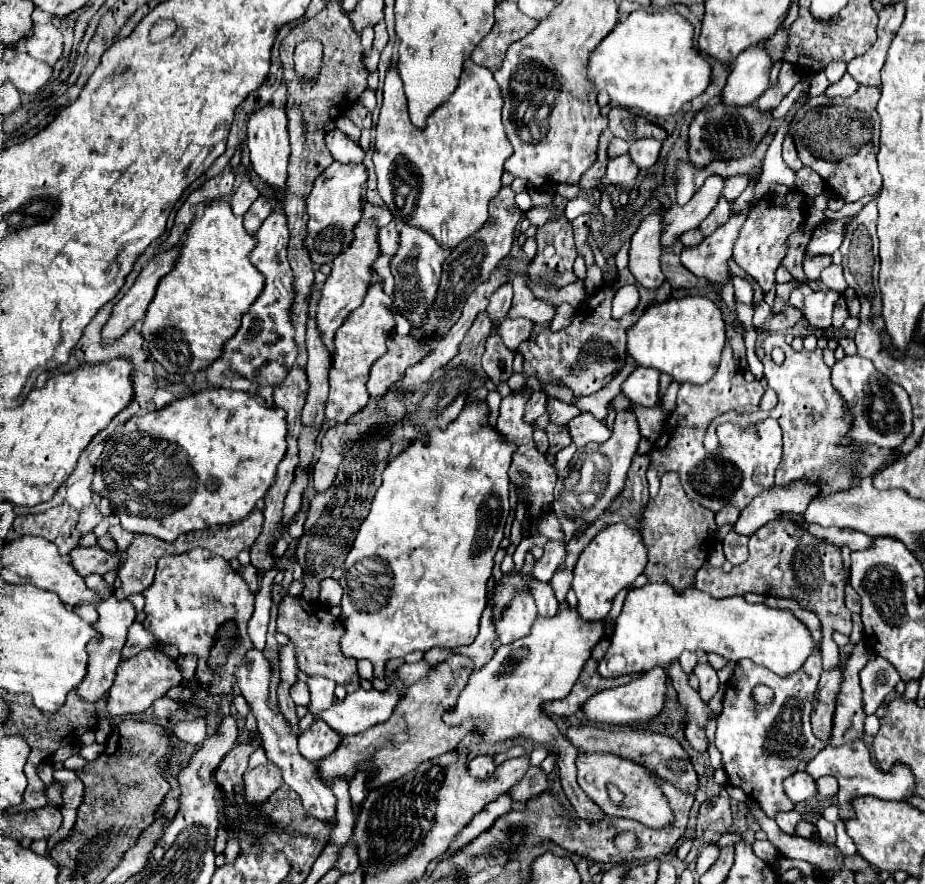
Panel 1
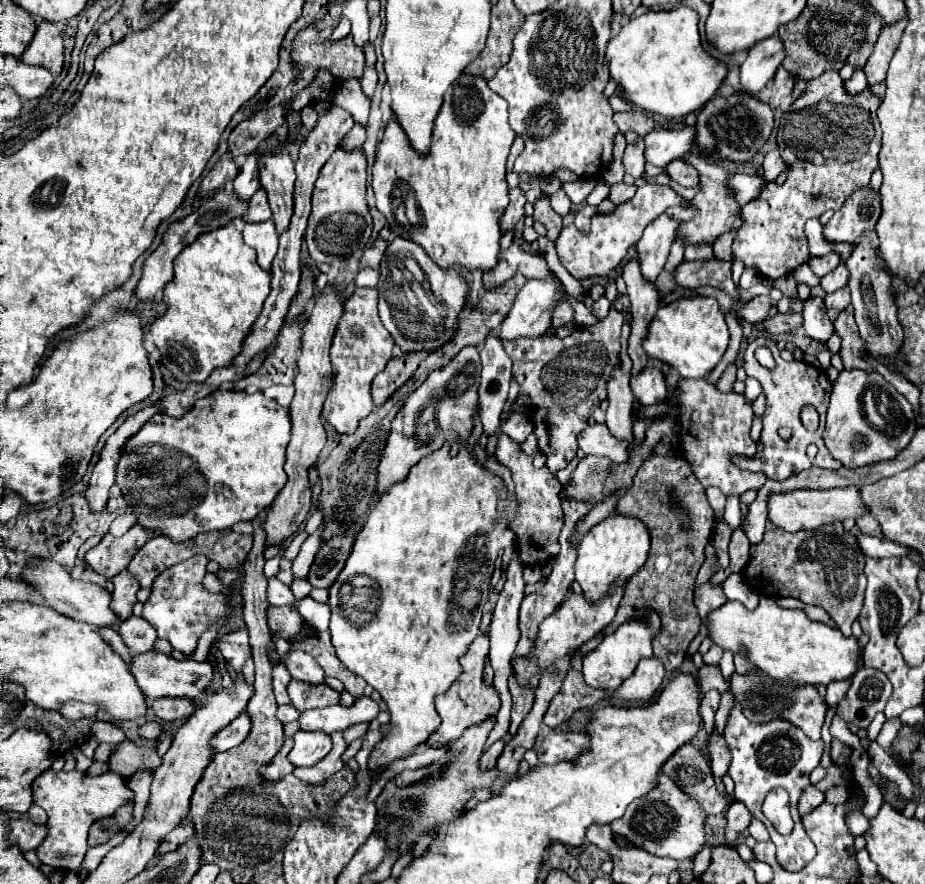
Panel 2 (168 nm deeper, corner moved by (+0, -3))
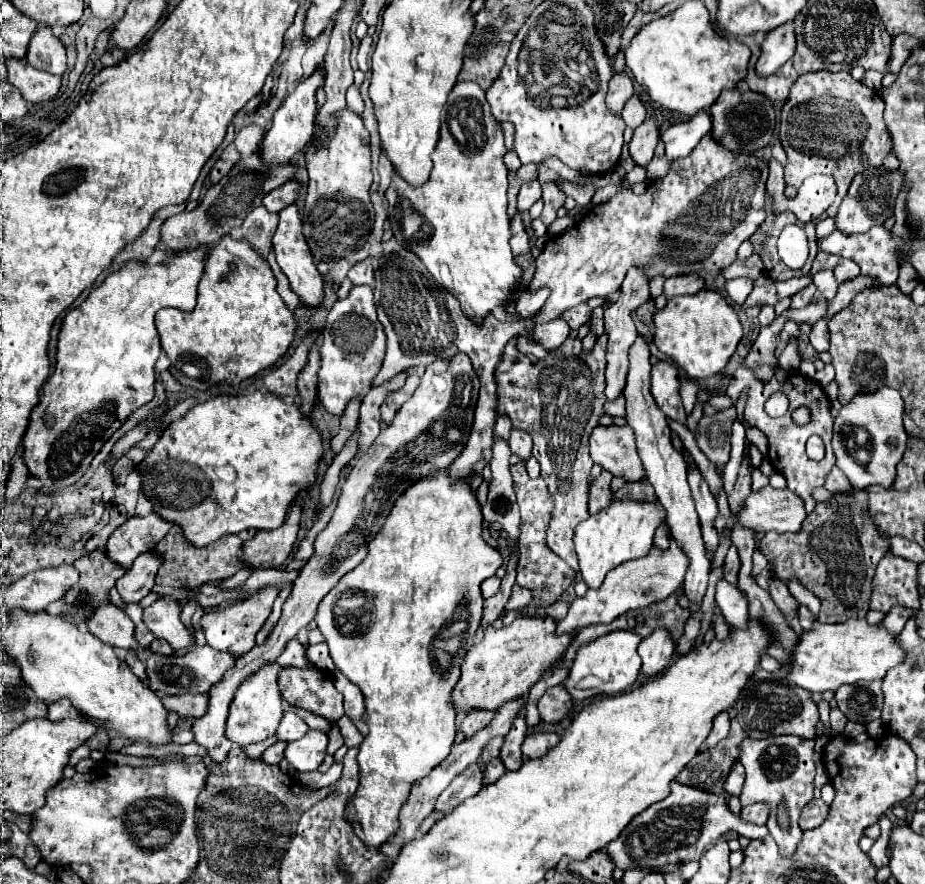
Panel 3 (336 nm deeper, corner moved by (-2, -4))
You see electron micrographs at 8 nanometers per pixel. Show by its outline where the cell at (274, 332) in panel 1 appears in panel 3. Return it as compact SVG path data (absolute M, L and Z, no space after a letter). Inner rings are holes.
M259 205L253 211L249 211L249 215L241 225L243 239L247 239L253 249L257 249L263 257L267 257L267 253L271 251L271 239L277 229L277 223L279 223L279 215Z

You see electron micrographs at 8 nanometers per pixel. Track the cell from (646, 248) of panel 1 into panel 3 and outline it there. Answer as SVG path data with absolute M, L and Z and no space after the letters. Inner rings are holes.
M639 335L637 343L633 343L633 347L629 349L629 375L627 375L627 385L623 389L623 395L627 399L627 425L635 431L637 435L637 447L639 447L639 457L643 461L643 467L647 471L647 481L653 485L655 495L659 499L659 503L665 507L667 511L667 525L671 529L671 535L675 537L675 541L685 547L685 553L689 557L689 569L685 575L685 583L683 583L683 591L685 597L689 599L689 613L695 615L701 609L701 599L705 595L707 589L707 577L709 577L709 557L705 551L705 543L701 537L701 529L699 529L699 517L693 505L693 497L691 497L691 489L687 483L687 467L683 461L683 455L671 445L671 429L667 425L667 417L665 413L659 409L659 405L655 403L653 395L651 395L651 363L649 363L649 345L645 343L645 339Z

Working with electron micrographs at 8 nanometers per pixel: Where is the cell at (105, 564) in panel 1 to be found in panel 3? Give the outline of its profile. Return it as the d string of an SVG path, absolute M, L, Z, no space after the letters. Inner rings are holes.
M155 513L147 517L135 515L111 533L107 541L107 553L109 557L113 557L113 561L129 569L135 557L145 553L145 549L155 547L169 533L169 529L171 523L163 521Z

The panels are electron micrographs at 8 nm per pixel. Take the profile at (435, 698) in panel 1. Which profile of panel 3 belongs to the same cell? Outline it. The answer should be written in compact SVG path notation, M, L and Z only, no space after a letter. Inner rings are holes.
M521 617L509 627L495 631L487 629L485 637L473 645L461 665L461 679L453 691L453 707L457 713L469 713L471 709L495 711L505 701L523 697L549 669L553 669L571 645L575 633L557 635L557 619L553 617Z

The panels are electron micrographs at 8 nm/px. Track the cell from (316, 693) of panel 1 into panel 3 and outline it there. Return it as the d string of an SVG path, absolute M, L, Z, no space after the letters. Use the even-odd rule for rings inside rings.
M289 639L289 643L285 645L283 653L277 657L277 663L281 667L289 667L289 665L297 665L299 669L305 669L309 665L309 659L307 659L307 653L305 649L299 645L297 639Z

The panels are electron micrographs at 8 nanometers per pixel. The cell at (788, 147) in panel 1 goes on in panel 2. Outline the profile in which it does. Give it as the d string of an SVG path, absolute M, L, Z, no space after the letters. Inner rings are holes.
M775 148L775 150L771 150L771 152L767 152L767 154L765 154L763 170L765 170L765 174L763 174L763 178L765 178L765 180L775 180L781 172L789 170L789 164L781 158L779 150Z

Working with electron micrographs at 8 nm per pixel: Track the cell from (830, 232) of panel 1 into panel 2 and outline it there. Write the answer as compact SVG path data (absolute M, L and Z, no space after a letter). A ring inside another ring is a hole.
M863 188L851 194L851 200L843 204L841 210L825 224L823 236L827 242L853 242L865 230L875 228L875 220L879 218L879 194L871 188Z

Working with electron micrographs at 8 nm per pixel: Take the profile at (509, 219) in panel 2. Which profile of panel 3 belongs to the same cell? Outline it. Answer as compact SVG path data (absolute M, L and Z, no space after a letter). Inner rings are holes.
M539 181L523 183L523 185L521 185L521 191L519 191L517 209L519 209L519 211L527 211L539 197L541 197L541 185L539 185Z

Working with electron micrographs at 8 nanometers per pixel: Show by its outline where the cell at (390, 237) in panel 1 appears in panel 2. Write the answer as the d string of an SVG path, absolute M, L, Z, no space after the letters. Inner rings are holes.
M377 238L367 250L365 250L365 254L363 254L363 258L361 258L361 268L379 268L379 264L381 264L381 258L383 258L383 254L385 254L385 248L387 248L387 242L383 240L383 238Z

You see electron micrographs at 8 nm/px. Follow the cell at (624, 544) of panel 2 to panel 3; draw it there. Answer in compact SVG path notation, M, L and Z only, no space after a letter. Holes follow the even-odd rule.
M613 499L605 509L601 509L597 515L591 515L589 519L581 521L575 527L575 551L581 567L583 581L591 589L599 589L607 571L615 569L617 565L645 557L653 545L655 529L665 521L665 509L659 501L633 501Z

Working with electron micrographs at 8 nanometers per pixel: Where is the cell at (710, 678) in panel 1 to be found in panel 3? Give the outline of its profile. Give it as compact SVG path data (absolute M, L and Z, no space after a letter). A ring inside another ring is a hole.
M719 713L715 723L713 723L713 733L707 737L707 747L715 747L721 739L725 739L729 735L729 729L731 729L731 719L727 713Z

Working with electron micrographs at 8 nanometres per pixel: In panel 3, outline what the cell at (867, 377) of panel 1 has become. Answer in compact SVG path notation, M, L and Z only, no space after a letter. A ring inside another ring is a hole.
M879 389L877 393L865 395L865 397L855 397L849 405L841 407L837 419L835 419L835 427L833 427L833 451L837 457L837 467L841 471L845 471L845 475L849 477L851 485L855 489L865 489L871 485L881 485L885 489L889 489L895 481L895 467L903 457L905 451L905 441L907 441L907 433L903 427L903 399L899 395L899 391L895 389Z

